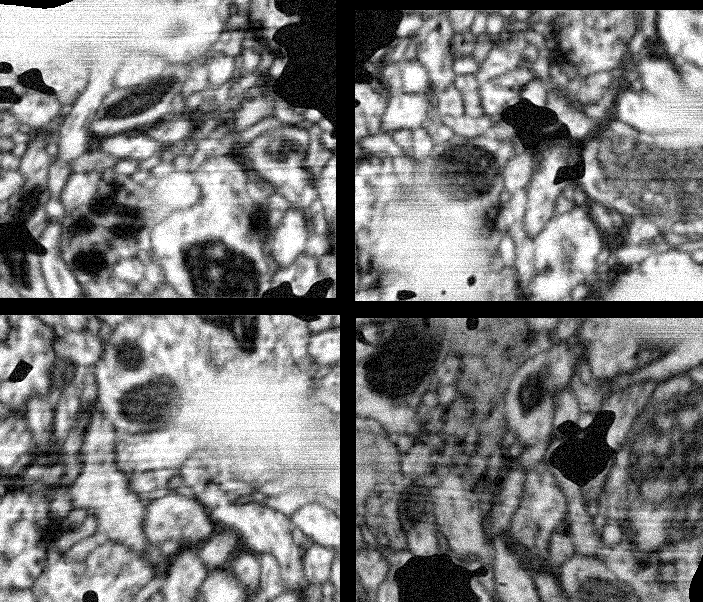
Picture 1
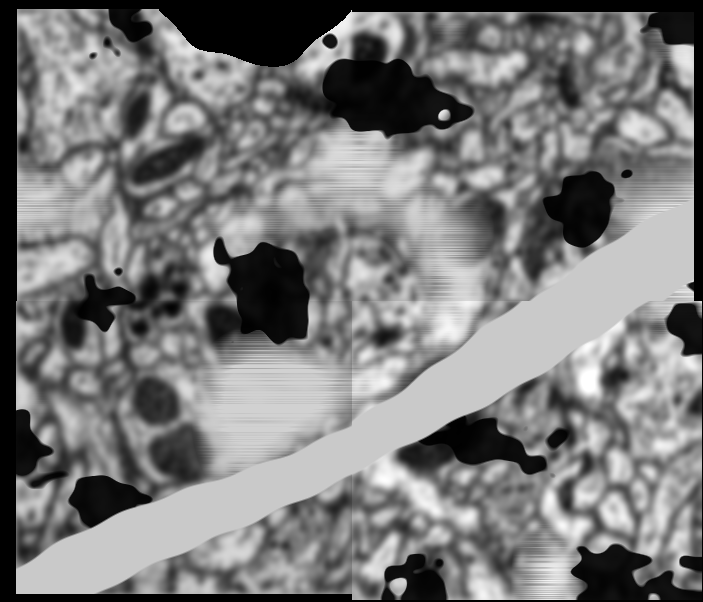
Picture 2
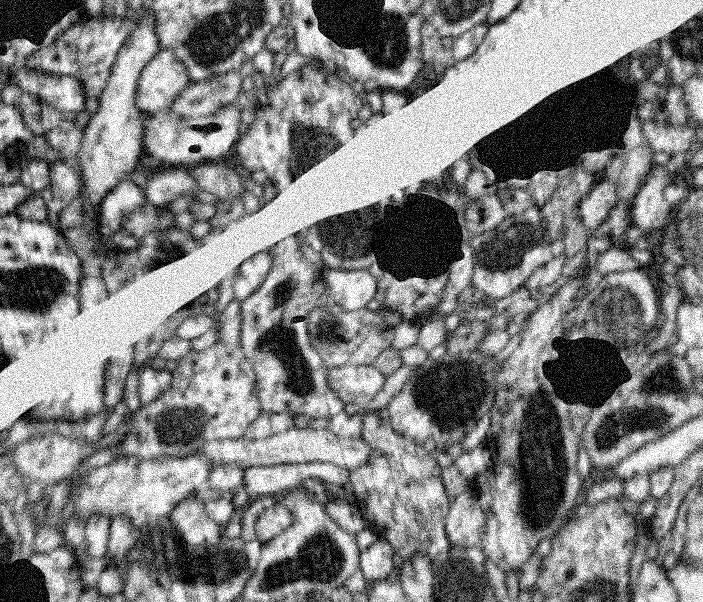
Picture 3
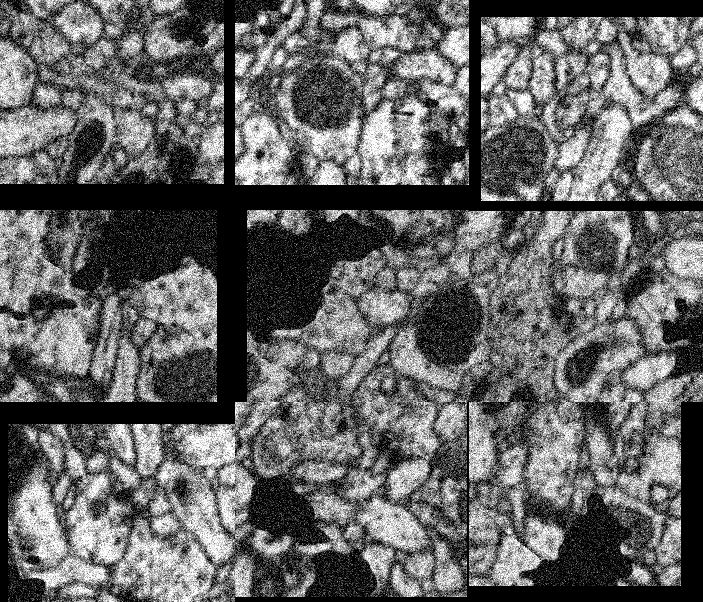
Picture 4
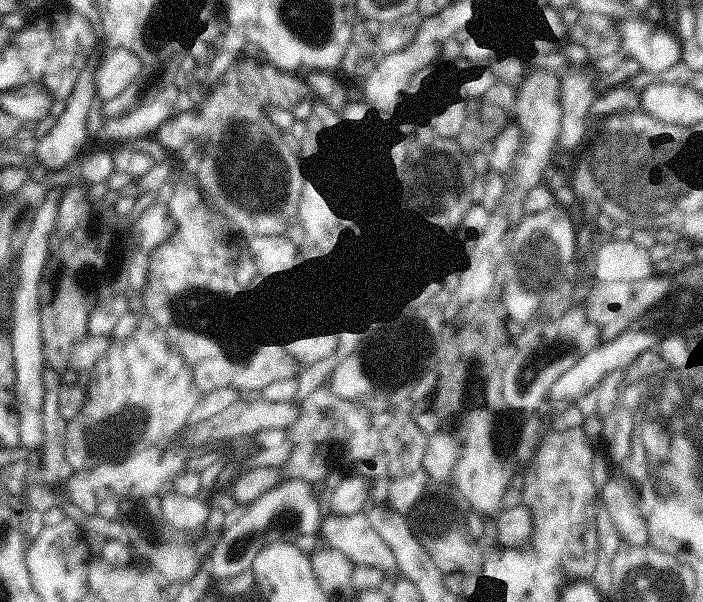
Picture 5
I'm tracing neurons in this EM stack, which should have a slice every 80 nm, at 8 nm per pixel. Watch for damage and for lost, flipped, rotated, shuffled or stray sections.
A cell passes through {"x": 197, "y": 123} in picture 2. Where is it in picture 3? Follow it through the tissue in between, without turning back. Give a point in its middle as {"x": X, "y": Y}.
{"x": 167, "y": 74}

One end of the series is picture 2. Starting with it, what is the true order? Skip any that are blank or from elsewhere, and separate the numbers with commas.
2, 1, 4, 5, 3

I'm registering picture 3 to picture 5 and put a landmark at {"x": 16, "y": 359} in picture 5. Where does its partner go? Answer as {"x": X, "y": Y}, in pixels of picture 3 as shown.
{"x": 78, "y": 302}

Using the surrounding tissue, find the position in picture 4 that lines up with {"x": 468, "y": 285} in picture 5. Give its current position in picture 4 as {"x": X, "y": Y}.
{"x": 521, "y": 261}

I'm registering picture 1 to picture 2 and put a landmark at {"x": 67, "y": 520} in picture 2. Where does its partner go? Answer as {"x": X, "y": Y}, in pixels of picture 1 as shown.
{"x": 46, "y": 475}

